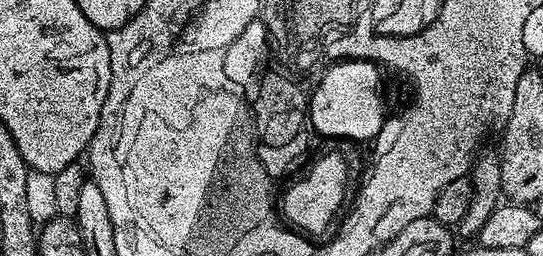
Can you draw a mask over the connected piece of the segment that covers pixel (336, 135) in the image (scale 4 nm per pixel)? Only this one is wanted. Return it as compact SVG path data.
M333 64L331 78L335 82L335 114L327 115L325 112L327 102L323 99L324 89L315 86L311 94L311 108L315 127L319 129L319 138L332 138L335 141L334 149L339 152L359 150L360 147L366 151L369 144L377 140L377 132L381 130L381 110L377 100L377 80L381 78L379 68L373 64Z

